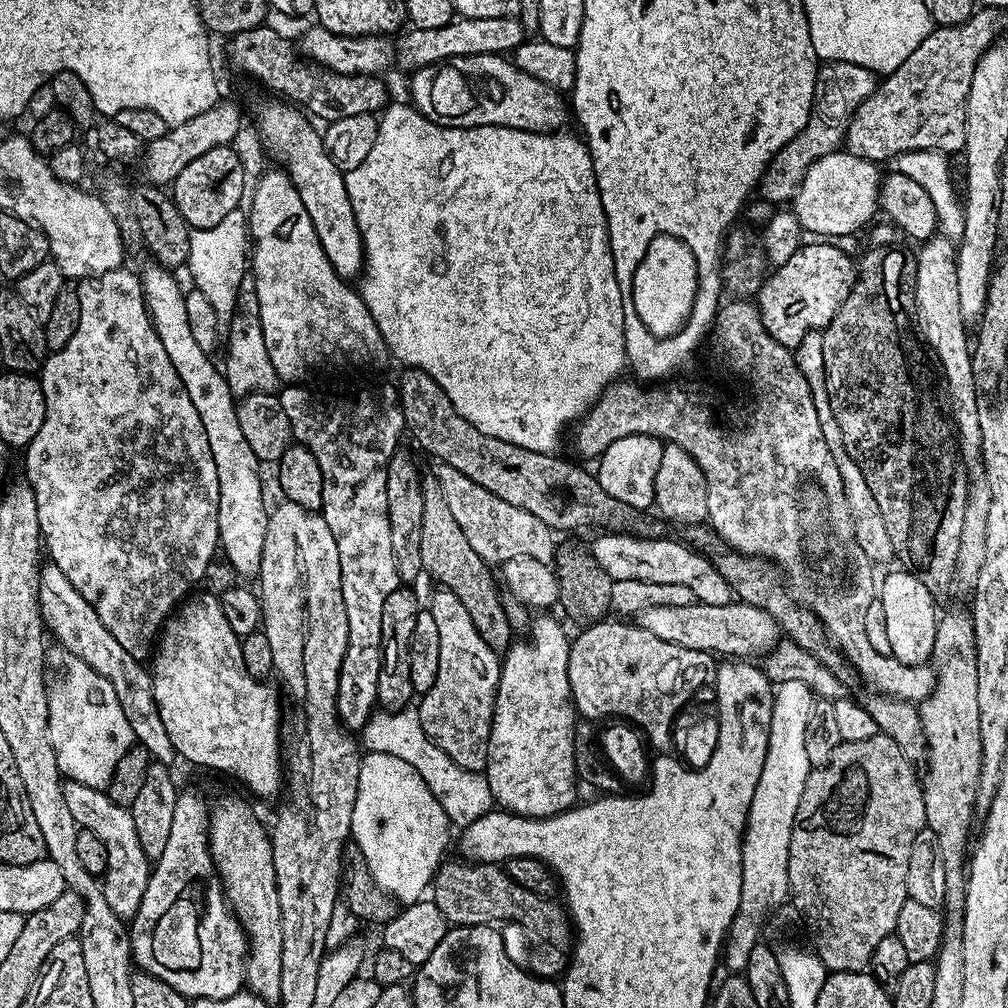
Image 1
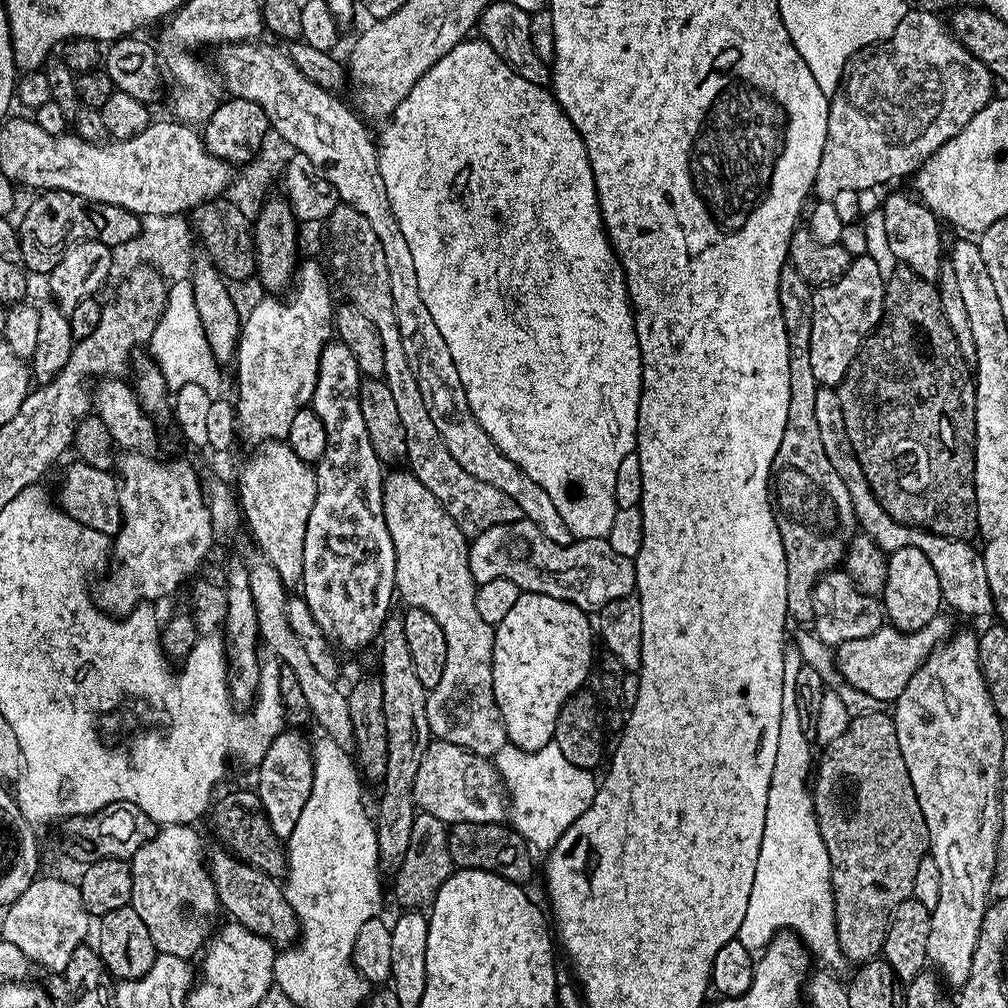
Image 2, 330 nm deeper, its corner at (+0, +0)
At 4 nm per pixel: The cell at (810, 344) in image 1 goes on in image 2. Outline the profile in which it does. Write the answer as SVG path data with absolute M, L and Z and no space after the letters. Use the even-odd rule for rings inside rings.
M820 387L814 401L814 415L818 421L818 435L822 438L822 450L826 450L826 458L830 458L832 472L838 474L838 478L842 478L842 483L846 485L850 502L854 506L859 531L869 536L886 554L902 547L922 550L937 571L941 598L947 607L952 607L954 611L961 612L964 616L991 617L994 605L990 594L990 582L986 582L986 566L981 549L977 545L975 548L975 543L967 540L951 540L933 532L925 532L922 528L912 528L886 514L874 490L870 490L866 474L862 474L862 466L854 454L854 446L850 446L850 434L846 434L846 421L842 418L842 402L838 402L836 388Z

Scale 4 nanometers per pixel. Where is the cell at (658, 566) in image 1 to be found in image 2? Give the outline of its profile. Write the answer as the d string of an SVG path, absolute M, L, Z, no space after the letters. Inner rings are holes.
M521 519L518 522L510 522L502 526L490 526L482 534L478 534L469 543L468 557L470 558L470 570L477 585L490 582L494 578L506 577L510 582L519 586L521 592L537 592L546 594L550 598L568 600L582 611L592 614L606 607L623 596L630 596L636 590L636 562L618 554L614 546L606 538L586 538L585 540L573 539L566 546L558 546L558 542L550 542L546 534L534 522Z

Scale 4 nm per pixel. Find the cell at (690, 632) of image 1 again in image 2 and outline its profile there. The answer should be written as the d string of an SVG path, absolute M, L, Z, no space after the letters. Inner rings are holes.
M944 614L936 615L926 626L913 632L900 632L899 629L891 626L880 628L870 638L854 638L854 642L846 642L835 649L835 666L838 669L838 676L845 684L854 687L855 690L868 694L879 702L895 702L906 690L906 682L914 678L914 674L922 666L922 662L930 655L935 648L940 647L942 641L951 636L954 625L944 617Z

